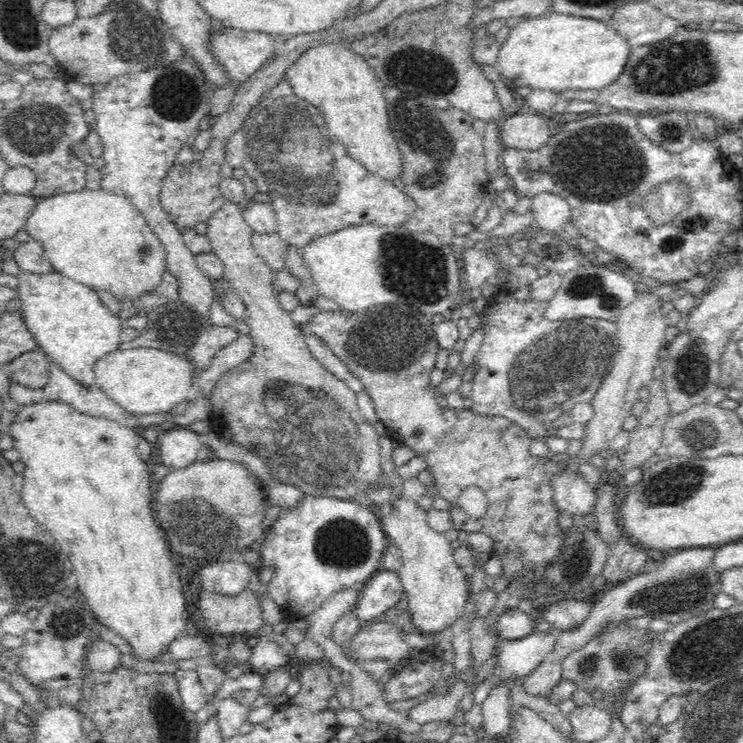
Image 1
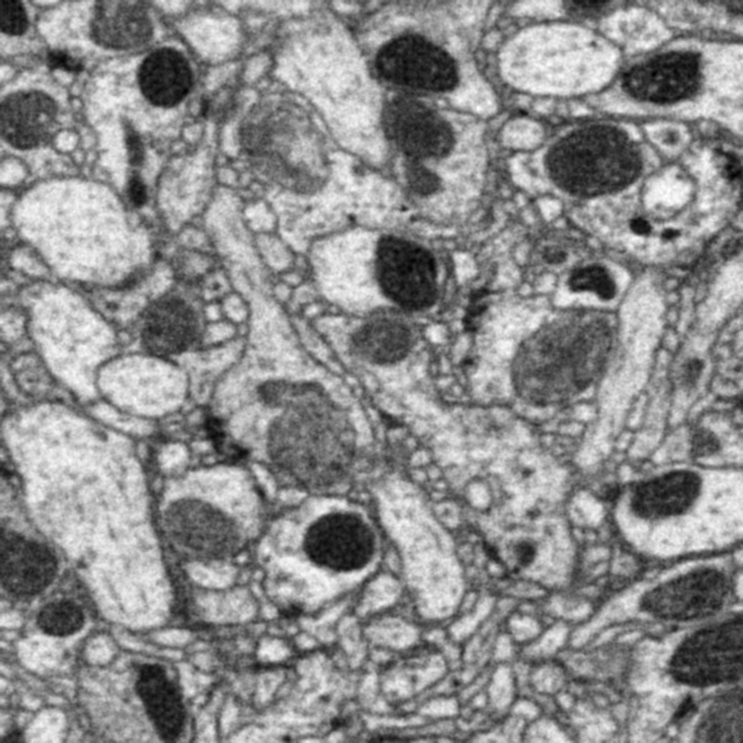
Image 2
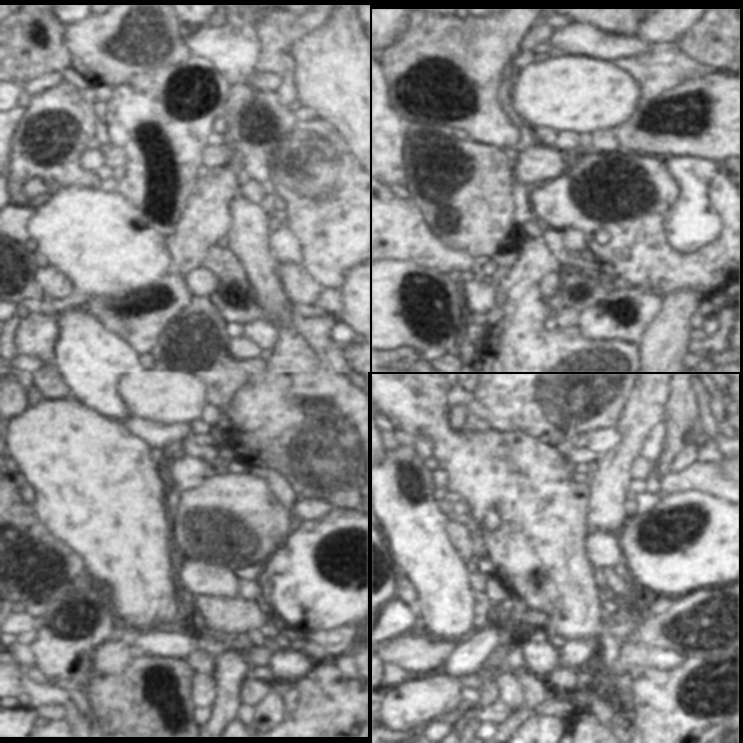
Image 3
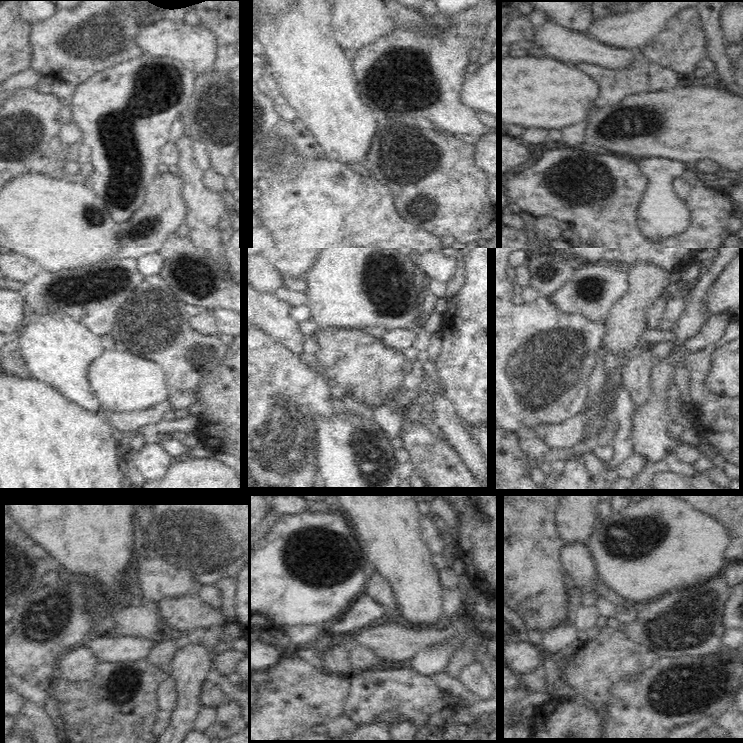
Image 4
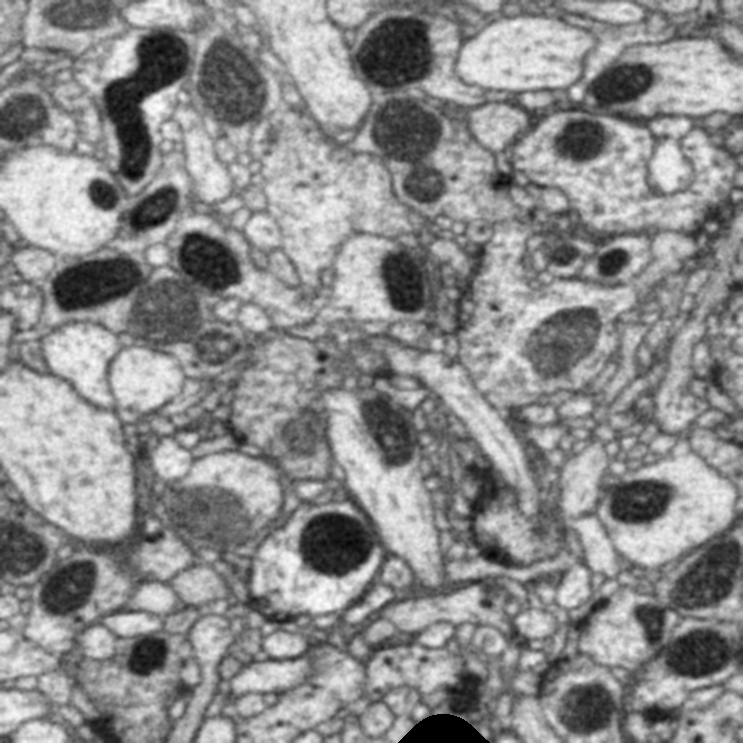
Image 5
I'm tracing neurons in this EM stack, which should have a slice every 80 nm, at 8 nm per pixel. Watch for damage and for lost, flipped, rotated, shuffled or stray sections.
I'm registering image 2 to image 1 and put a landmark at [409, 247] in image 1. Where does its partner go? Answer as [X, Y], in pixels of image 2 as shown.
[404, 250]

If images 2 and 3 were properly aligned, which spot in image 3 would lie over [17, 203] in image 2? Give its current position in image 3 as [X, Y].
[42, 222]

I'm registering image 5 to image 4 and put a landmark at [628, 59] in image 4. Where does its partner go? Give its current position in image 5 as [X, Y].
[633, 13]

